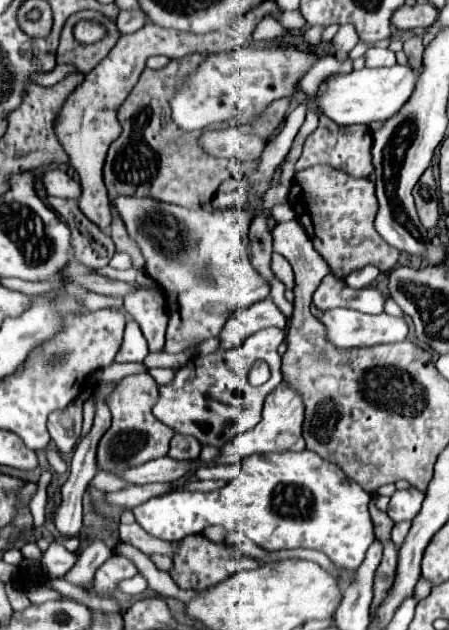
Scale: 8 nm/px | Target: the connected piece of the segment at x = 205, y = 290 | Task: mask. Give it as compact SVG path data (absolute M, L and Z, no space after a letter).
M117 197L115 209L123 217L131 239L139 243L145 257L145 271L153 277L165 291L169 305L169 327L165 351L179 353L189 345L199 345L203 339L215 337L231 313L237 309L247 309L269 297L271 285L251 263L251 239L249 239L249 209L223 209L223 211L187 211L177 205L163 205L151 199L137 197Z

